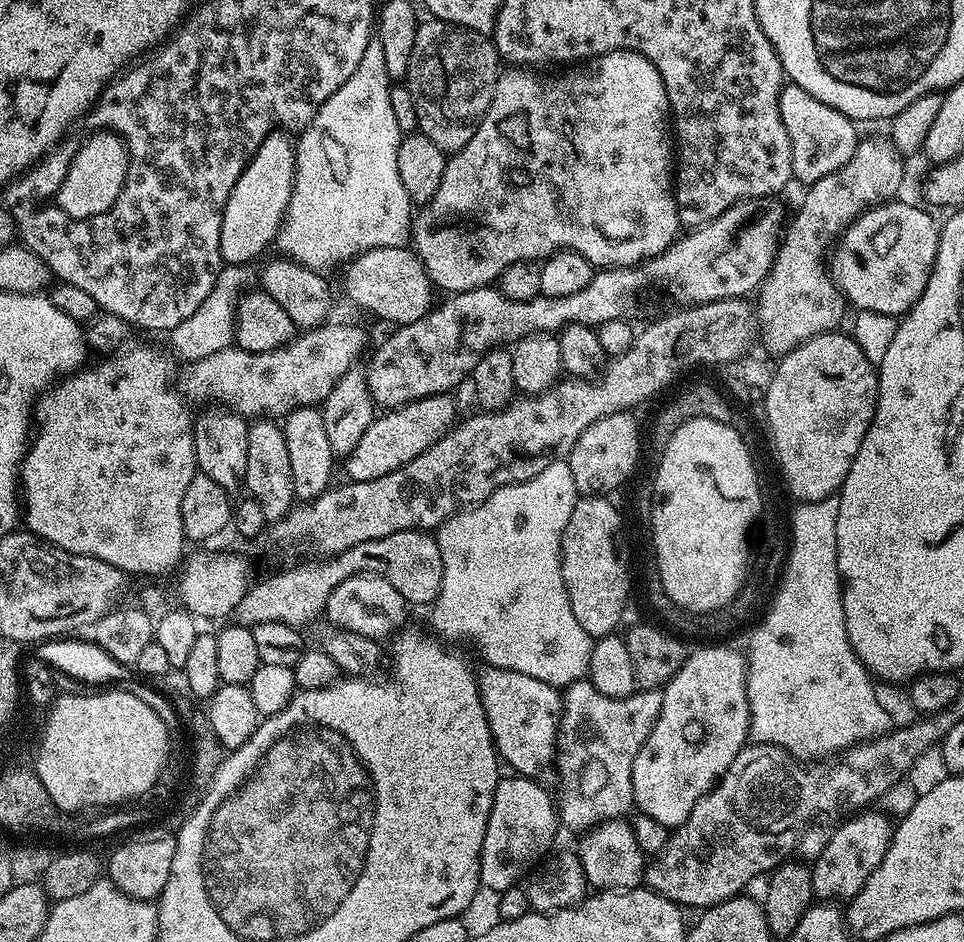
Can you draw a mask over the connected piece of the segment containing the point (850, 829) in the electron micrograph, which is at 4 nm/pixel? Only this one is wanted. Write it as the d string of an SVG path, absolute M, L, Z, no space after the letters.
M861 810L837 823L832 832L832 837L824 844L824 849L816 856L816 861L811 861L812 870L812 895L820 902L847 902L853 896L857 896L866 886L866 878L878 870L882 858L886 858L886 850L892 841L893 821L888 821L880 812L876 810Z

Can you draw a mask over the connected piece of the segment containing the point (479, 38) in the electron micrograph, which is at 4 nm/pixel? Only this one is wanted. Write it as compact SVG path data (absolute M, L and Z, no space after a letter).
M435 18L425 21L414 34L414 50L410 54L406 87L414 98L414 110L418 110L417 129L444 153L455 154L468 145L470 138L474 138L490 102L496 97L496 84L502 75L502 61L495 43L485 33Z

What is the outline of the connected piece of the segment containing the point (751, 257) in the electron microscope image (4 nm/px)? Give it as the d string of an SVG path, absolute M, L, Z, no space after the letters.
M759 196L749 200L740 200L730 206L718 218L693 227L677 236L669 248L662 254L651 256L649 260L641 260L631 268L605 268L593 275L590 286L578 290L578 294L570 294L567 298L550 298L535 296L526 302L506 298L499 287L489 286L458 292L447 297L444 305L433 307L418 322L401 324L395 329L393 336L388 336L380 344L380 349L372 356L372 362L366 366L368 385L372 390L373 401L381 409L400 408L415 400L427 396L439 396L451 393L460 383L467 381L472 375L474 366L478 366L478 358L497 346L508 346L535 332L559 333L568 324L591 324L599 326L611 320L631 321L632 316L640 312L643 300L652 300L655 296L669 296L676 306L693 304L709 304L715 300L734 300L747 297L747 292L755 293L764 283L765 276L772 268L776 251L782 243L782 227L785 225L784 208L779 199L771 196Z

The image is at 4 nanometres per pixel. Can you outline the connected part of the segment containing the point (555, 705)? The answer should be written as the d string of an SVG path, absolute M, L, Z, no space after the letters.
M491 666L485 667L485 672L482 671L478 676L478 683L480 685L480 697L482 698L482 706L486 710L486 718L488 719L488 725L490 726L490 734L492 735L492 741L496 744L496 751L503 763L508 764L513 773L521 776L531 776L533 778L543 777L543 772L548 767L553 767L554 761L558 756L558 733L560 730L560 714L562 711L562 696L558 691L557 685L547 684L546 682L538 682L538 678L530 678L530 674L518 674L518 670L506 670L505 668L493 668Z

